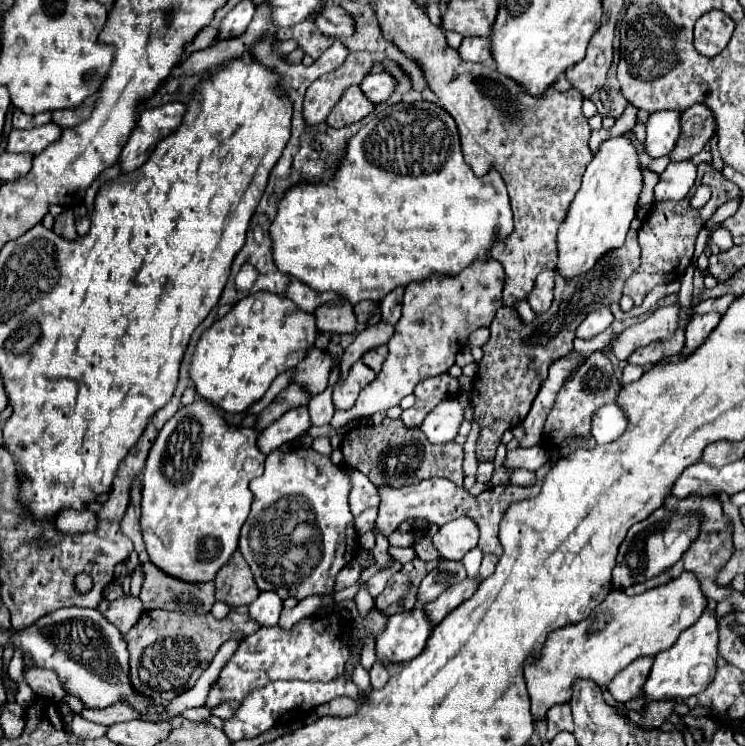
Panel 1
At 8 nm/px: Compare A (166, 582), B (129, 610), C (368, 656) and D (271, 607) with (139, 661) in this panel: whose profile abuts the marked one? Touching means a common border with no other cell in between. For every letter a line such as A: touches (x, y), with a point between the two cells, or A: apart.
A: touches (176, 611)
B: touches (135, 624)
C: apart
D: touches (253, 618)

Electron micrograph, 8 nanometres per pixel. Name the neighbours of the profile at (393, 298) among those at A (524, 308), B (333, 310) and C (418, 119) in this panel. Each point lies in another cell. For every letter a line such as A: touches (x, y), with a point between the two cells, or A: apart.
A: apart
B: apart
C: touches (392, 290)

